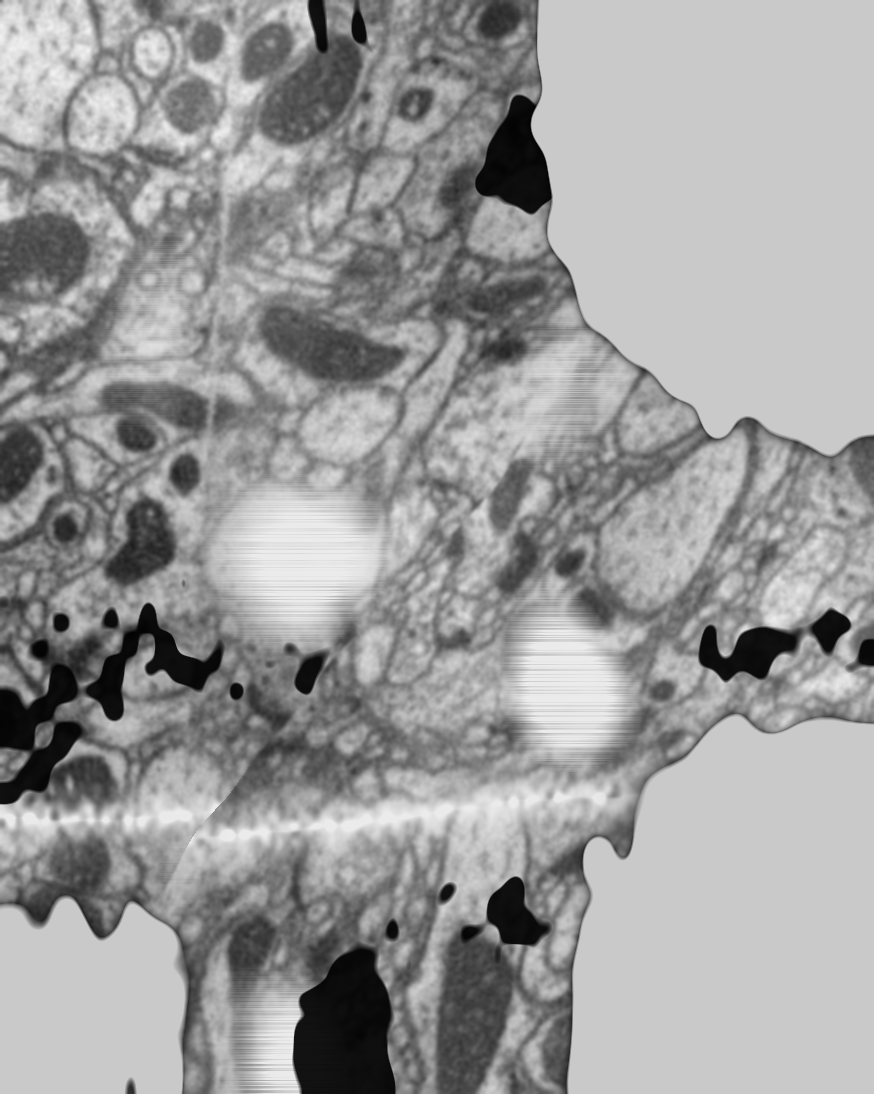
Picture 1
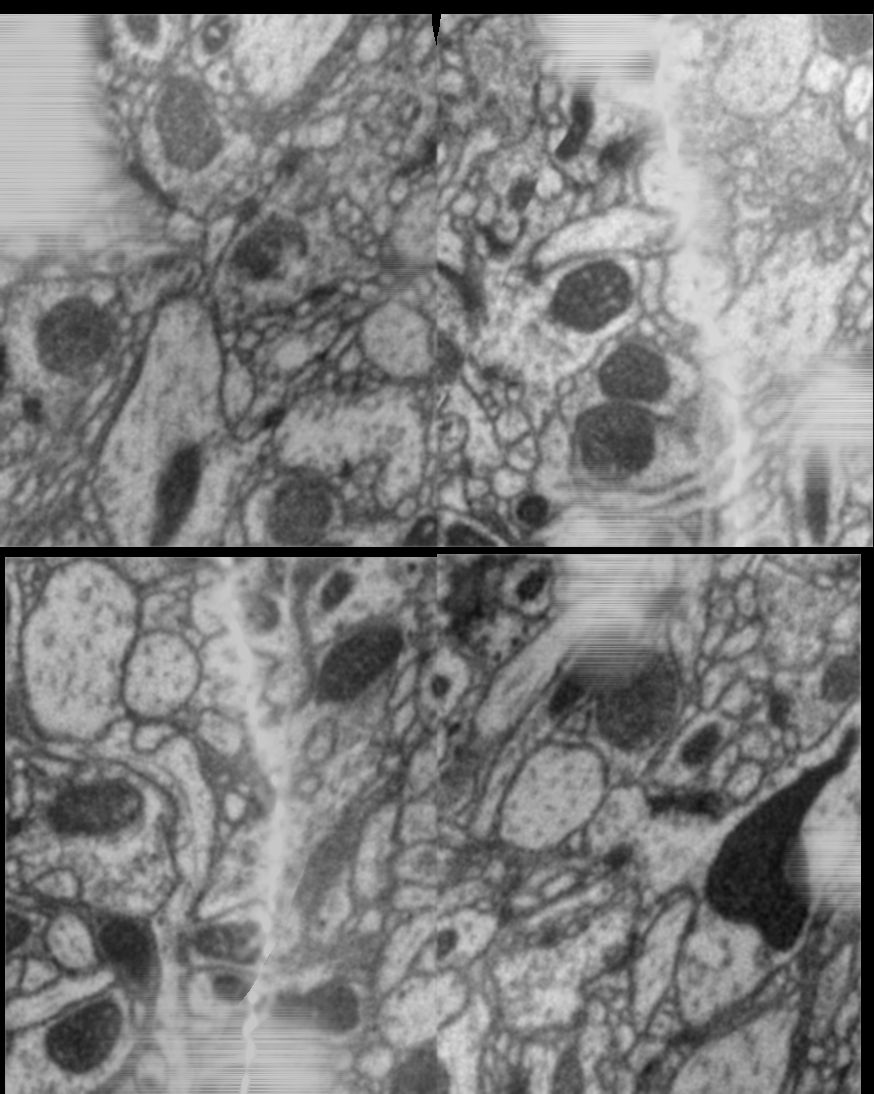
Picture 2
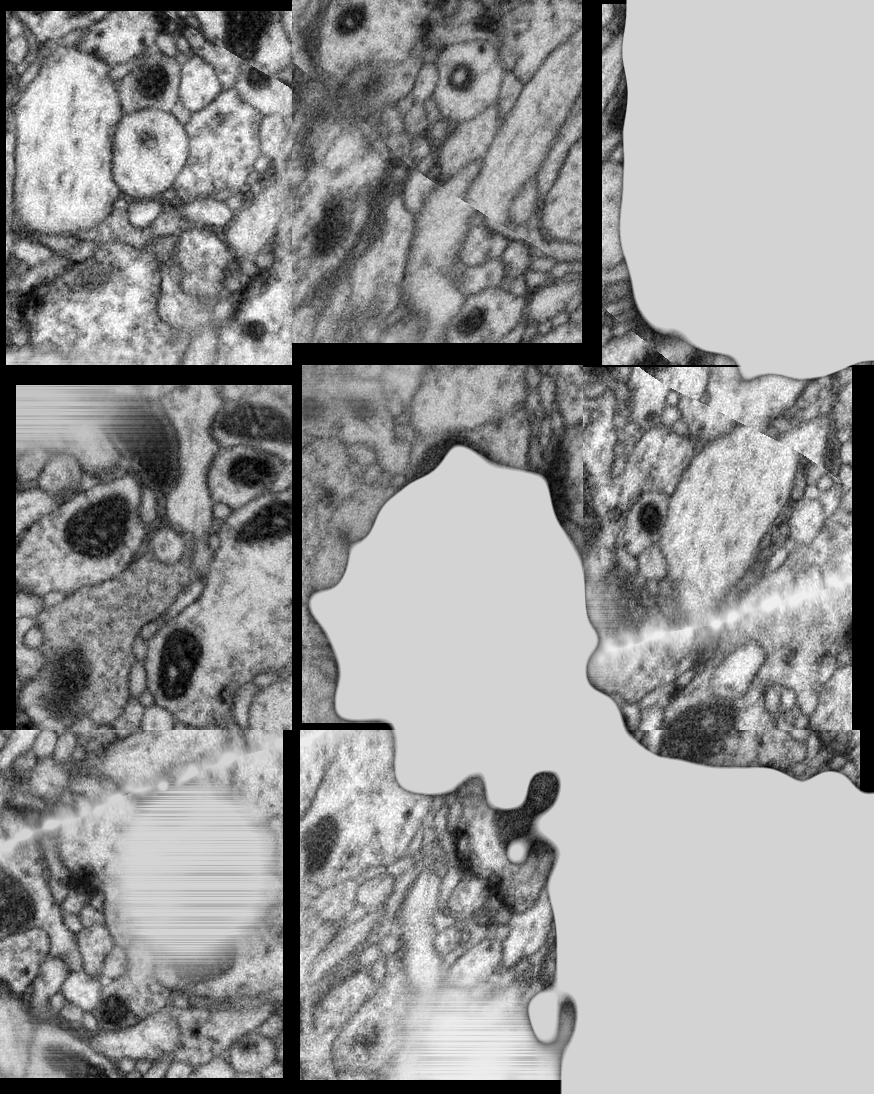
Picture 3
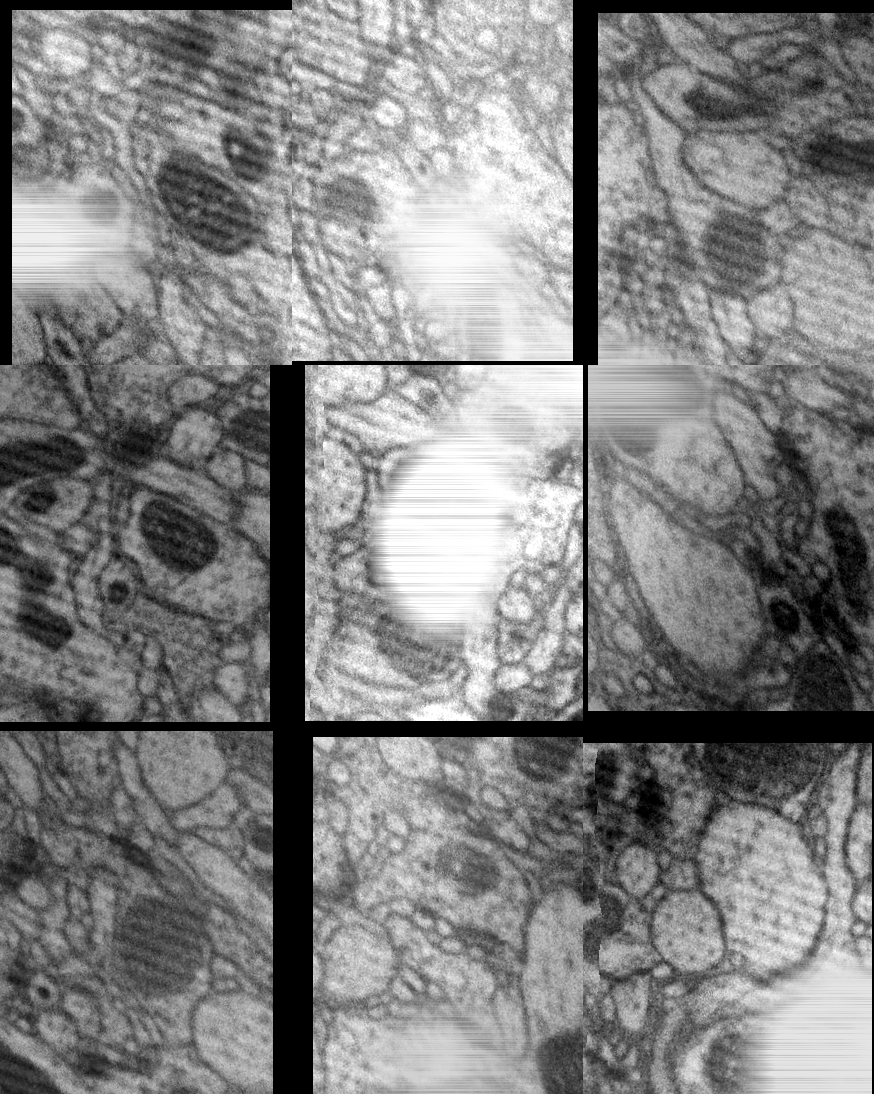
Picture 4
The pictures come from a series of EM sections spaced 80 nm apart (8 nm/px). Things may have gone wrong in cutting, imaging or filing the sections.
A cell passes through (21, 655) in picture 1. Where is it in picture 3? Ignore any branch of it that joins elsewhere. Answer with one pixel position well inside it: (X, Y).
(155, 725)

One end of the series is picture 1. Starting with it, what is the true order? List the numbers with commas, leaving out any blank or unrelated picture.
1, 4, 2, 3

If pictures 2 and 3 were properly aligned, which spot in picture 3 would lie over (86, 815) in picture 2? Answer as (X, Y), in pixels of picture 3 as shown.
(84, 294)

